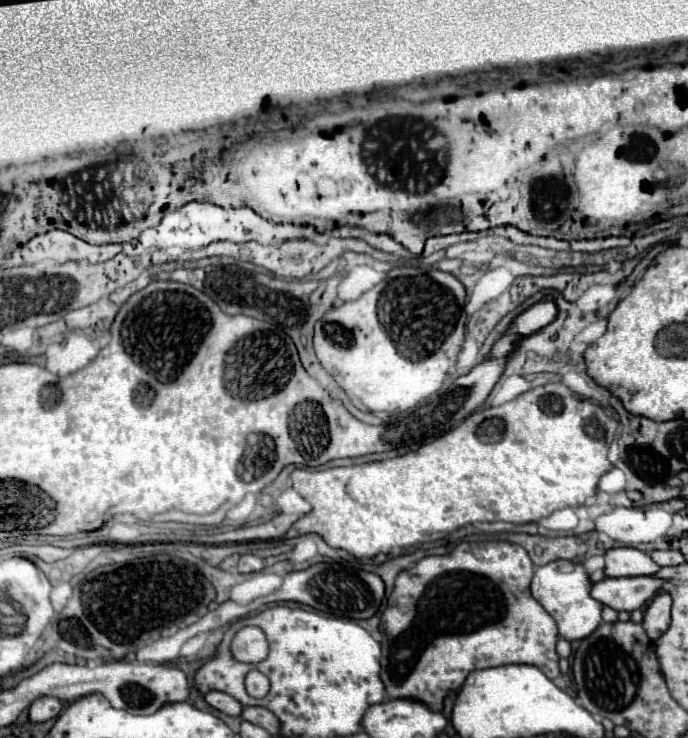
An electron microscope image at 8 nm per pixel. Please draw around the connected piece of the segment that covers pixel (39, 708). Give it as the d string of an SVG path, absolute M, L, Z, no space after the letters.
M43 696L37 698L31 708L29 708L29 722L47 722L57 718L61 712L61 702L59 698L51 698L51 696Z

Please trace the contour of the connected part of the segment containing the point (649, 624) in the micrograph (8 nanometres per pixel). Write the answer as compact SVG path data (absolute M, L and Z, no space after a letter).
M663 592L657 594L651 604L645 610L645 618L643 618L643 628L647 630L647 636L655 642L671 624L671 594Z

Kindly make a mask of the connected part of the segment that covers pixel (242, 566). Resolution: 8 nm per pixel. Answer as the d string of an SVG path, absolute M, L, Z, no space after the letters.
M245 554L239 558L239 564L237 564L237 570L241 574L251 574L251 572L259 572L265 568L265 562L263 558L259 556L253 556L253 554Z

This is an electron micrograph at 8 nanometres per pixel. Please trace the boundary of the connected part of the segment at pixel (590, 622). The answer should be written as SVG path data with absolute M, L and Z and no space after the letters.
M549 562L547 566L539 566L531 582L533 598L553 616L553 620L557 622L559 636L567 642L587 638L587 634L591 634L601 624L603 606L591 598L589 590L591 582L587 572L581 564L573 562Z

